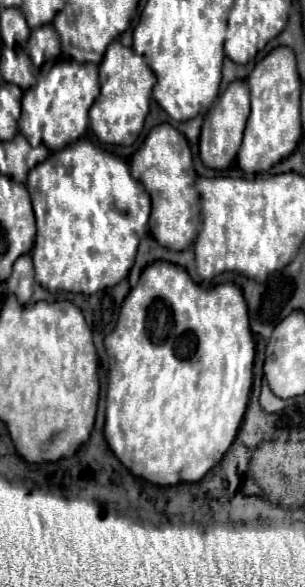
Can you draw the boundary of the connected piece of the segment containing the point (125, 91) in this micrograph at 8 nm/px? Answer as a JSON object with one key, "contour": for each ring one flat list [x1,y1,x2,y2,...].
{"contour":[[118,40,108,46,104,60,100,62,102,90,90,110,90,128,94,130,100,142,122,146,134,144,134,140,140,136,144,128,154,82,156,78,140,54,136,54,132,48,122,46]]}

